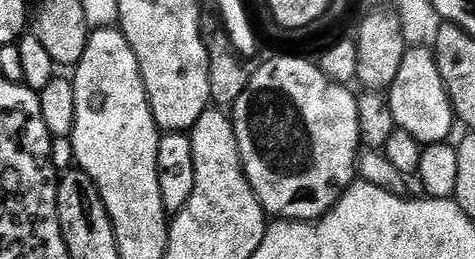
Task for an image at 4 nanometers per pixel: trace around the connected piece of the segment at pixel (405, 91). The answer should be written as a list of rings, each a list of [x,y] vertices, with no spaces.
[[[409,45],[405,49],[396,79],[386,91],[386,99],[395,125],[410,132],[421,144],[449,141],[454,111],[436,67],[436,55],[427,45]]]

